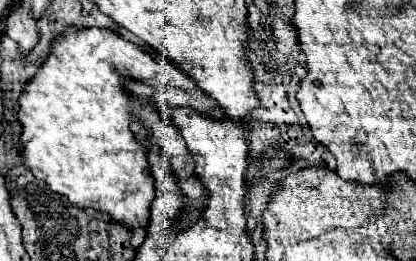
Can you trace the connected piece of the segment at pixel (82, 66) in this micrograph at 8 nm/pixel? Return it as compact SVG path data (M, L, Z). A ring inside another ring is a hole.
M88 28L78 32L78 36L66 36L54 52L50 52L50 60L42 64L42 72L30 82L30 88L26 88L26 96L22 96L22 112L20 112L20 124L22 124L22 148L24 148L24 164L32 170L38 180L44 180L54 192L66 196L70 204L76 208L94 208L100 212L108 212L110 218L114 218L118 224L134 230L134 228L146 228L152 212L152 202L156 198L156 178L152 174L150 162L148 162L148 148L142 146L142 142L132 134L130 130L130 116L142 120L142 124L148 128L148 140L158 144L162 148L164 159L170 162L174 176L178 178L178 188L184 198L182 214L178 216L178 222L194 224L200 218L202 208L206 206L208 190L198 182L194 176L194 160L184 144L178 129L174 126L170 116L162 110L186 106L192 108L208 118L222 120L224 112L212 100L204 94L202 88L196 86L196 82L186 76L178 66L174 66L168 60L158 60L144 52L140 46L124 40L116 32L106 32L100 28ZM122 78L139 80L146 84L152 84L156 88L154 98L138 98L132 96L124 86Z

